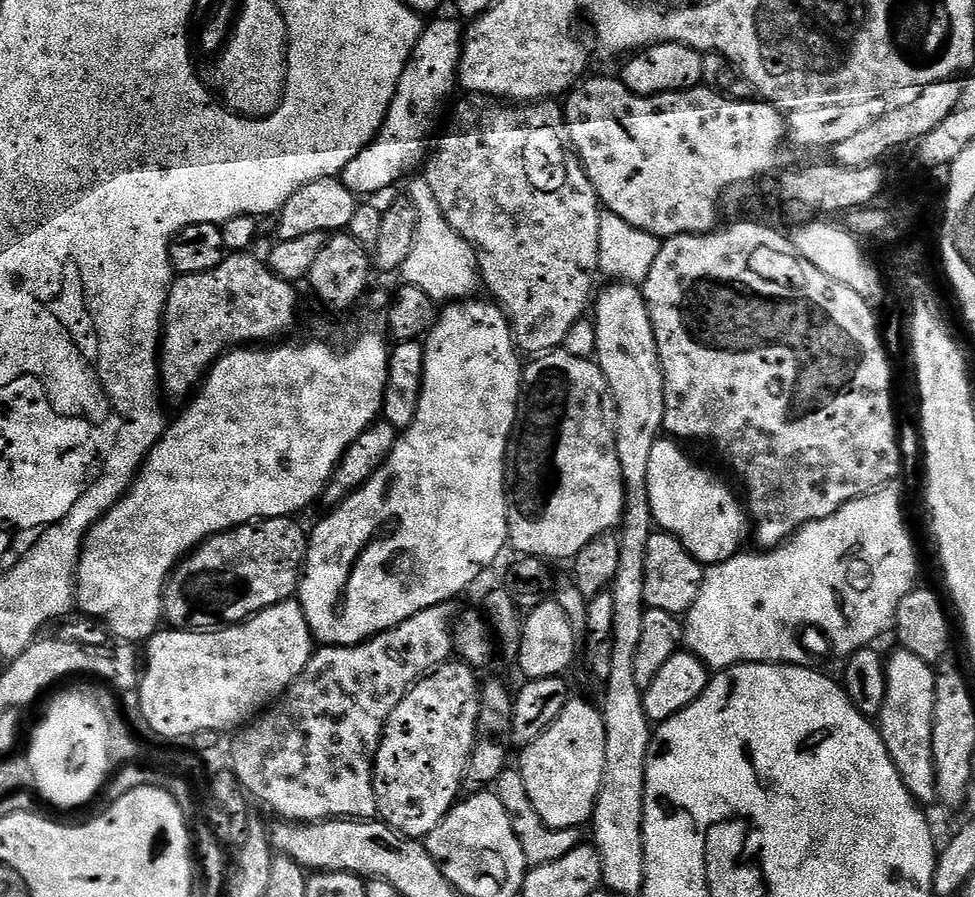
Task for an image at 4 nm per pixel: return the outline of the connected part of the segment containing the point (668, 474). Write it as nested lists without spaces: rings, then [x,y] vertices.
[[[661,438],[650,450],[646,486],[655,527],[668,532],[700,564],[721,564],[745,547],[744,535],[750,532],[750,517],[741,497],[731,492],[712,472],[695,464],[672,438]]]

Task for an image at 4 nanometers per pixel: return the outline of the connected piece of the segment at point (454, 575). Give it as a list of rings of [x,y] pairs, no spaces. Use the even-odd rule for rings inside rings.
[[[469,298],[459,302],[452,302],[447,305],[448,308],[439,313],[436,317],[435,324],[432,325],[432,331],[426,337],[424,344],[424,392],[420,395],[418,402],[418,414],[414,418],[414,422],[408,427],[403,429],[397,435],[396,445],[394,450],[386,458],[386,462],[380,467],[375,474],[370,477],[365,484],[359,488],[358,491],[350,493],[341,504],[335,505],[334,510],[329,516],[324,516],[316,524],[316,529],[311,529],[308,537],[308,557],[304,559],[304,570],[300,578],[300,587],[298,589],[298,603],[301,610],[306,614],[306,622],[312,631],[312,639],[317,645],[331,646],[337,648],[338,646],[350,646],[351,644],[361,644],[364,640],[369,640],[372,636],[377,636],[379,632],[390,630],[394,626],[398,626],[402,622],[406,622],[414,614],[418,614],[422,610],[426,610],[430,606],[438,606],[439,604],[446,604],[455,601],[456,595],[459,592],[464,592],[480,575],[483,574],[484,568],[488,568],[500,556],[500,551],[503,550],[504,544],[509,543],[508,538],[508,492],[506,491],[506,457],[508,454],[508,440],[512,436],[512,427],[516,421],[516,405],[520,403],[520,382],[522,379],[522,363],[520,364],[521,357],[518,355],[518,349],[512,338],[512,326],[500,305],[495,302],[489,302],[487,299],[480,300],[481,298]]]

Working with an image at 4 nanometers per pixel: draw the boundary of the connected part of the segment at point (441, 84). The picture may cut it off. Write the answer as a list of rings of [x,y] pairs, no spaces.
[[[437,17],[436,21],[429,21],[419,36],[414,50],[408,59],[402,78],[399,79],[398,90],[392,99],[390,110],[380,127],[375,139],[363,148],[358,157],[352,158],[340,173],[338,179],[351,193],[358,198],[372,198],[372,195],[398,183],[402,178],[416,171],[425,163],[429,155],[432,142],[429,142],[441,116],[446,96],[455,89],[458,75],[460,54],[463,48],[464,28],[450,18]]]

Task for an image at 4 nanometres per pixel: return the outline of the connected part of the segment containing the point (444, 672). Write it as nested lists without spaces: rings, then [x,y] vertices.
[[[463,662],[441,664],[405,694],[386,722],[374,770],[376,810],[383,823],[404,836],[427,838],[461,795],[464,771],[476,741],[481,685],[476,676],[477,673]]]

